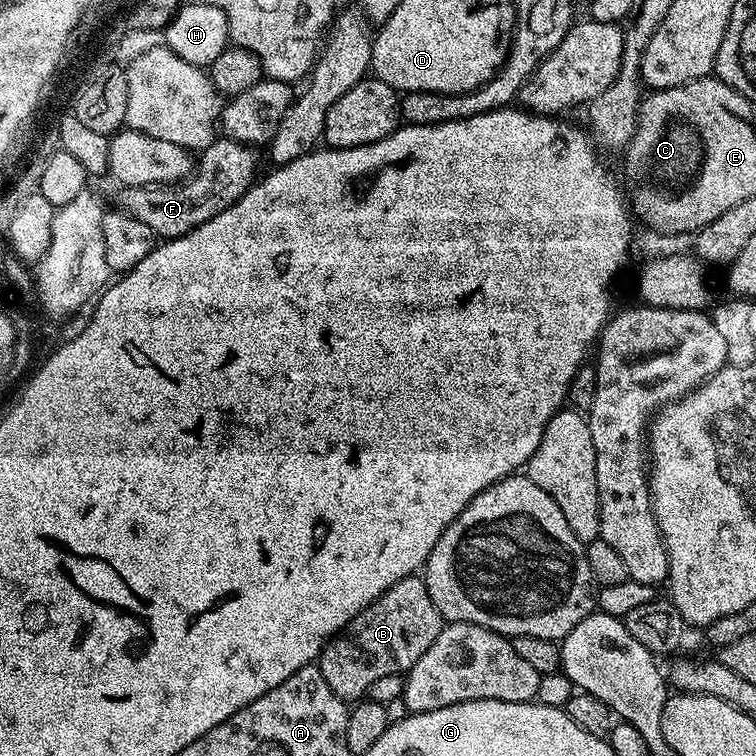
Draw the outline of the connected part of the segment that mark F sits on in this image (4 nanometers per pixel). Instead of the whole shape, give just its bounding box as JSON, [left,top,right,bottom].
[116,138,260,240]

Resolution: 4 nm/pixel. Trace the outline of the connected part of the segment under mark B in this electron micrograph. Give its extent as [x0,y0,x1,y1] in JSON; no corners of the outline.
[318,575,445,702]

